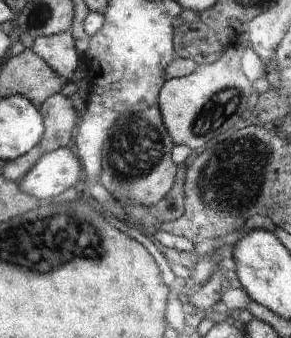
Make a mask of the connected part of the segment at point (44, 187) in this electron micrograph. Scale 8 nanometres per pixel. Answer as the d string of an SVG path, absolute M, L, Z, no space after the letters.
M61 148L47 155L25 178L21 189L29 195L49 202L52 197L68 191L71 187L80 188L82 183L83 162L71 148Z

